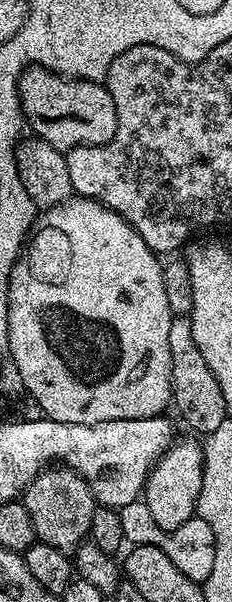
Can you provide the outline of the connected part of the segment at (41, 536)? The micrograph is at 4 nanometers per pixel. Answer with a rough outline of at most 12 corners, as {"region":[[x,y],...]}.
{"region":[[61,465],[23,491],[37,542],[66,554],[89,536],[98,506]]}

